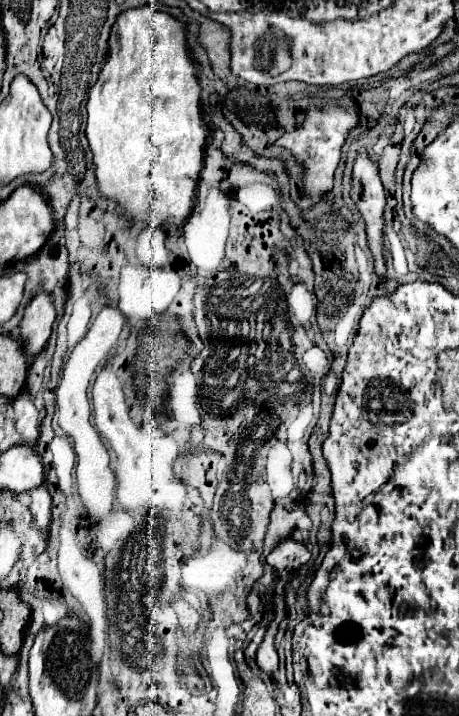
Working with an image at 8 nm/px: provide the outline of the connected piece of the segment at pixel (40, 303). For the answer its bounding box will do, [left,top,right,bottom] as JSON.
[20,293,56,357]

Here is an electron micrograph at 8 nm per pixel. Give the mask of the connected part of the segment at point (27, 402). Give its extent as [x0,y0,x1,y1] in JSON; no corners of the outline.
[12,391,38,443]

